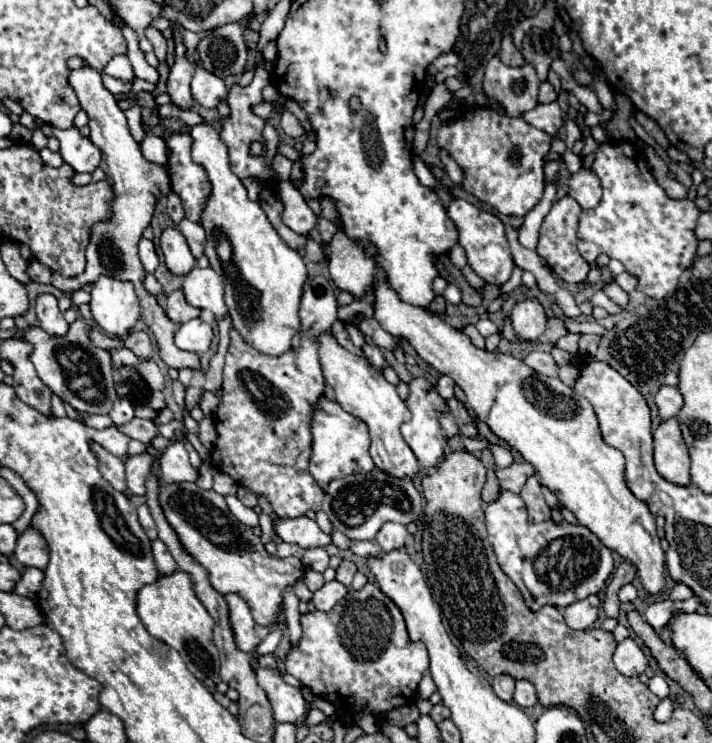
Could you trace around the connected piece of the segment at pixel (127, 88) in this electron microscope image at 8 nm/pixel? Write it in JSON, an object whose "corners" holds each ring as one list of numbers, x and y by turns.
{"corners":[[103,75,101,79,103,79,103,85,105,85,113,95,131,92,131,83,123,83,123,81,119,81,119,79,115,79,109,75]]}

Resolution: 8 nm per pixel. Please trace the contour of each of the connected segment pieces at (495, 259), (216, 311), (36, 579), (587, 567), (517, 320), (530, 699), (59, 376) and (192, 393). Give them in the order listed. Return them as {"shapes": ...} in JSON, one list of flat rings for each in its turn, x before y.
{"shapes":[[[453,199,447,213,457,225,459,243,467,251,469,265,475,269,475,273,485,283,493,283,493,285,505,283,511,277,515,263,511,263,511,251,509,251,509,245,507,245,505,233,503,233,503,223,499,221,499,217,475,207,473,203,469,203,465,199]],[[193,267,183,277,183,293,185,301,197,309,209,309,217,321,225,319,227,305,223,301,223,279,211,267,201,269]],[[27,567,13,591,21,597,31,597,41,589,41,581,43,581,43,571,35,569,35,567]],[[501,491,497,501,487,505,485,521,499,567,517,585,529,609,533,601,535,609,531,611,539,611,543,605,567,607,599,593,613,571,611,549,607,549,587,527,569,525,567,521,559,525,553,521,529,523,525,503,515,493]],[[521,299,511,311,513,331,519,341,537,341,547,325,545,309,537,299]],[[517,679,517,681,515,681,513,701,515,701,519,707,533,707,533,705,537,705,535,687,533,687,529,681,525,681,525,679]],[[77,319,69,325,67,337,51,337,41,327,27,327,19,331,15,337,29,341,33,345,31,363,37,369,41,381,61,399,65,399,77,411,89,411,97,415,109,415,117,393,111,375,111,355,99,347,95,347,89,337,89,327,83,319]],[[189,385,189,387,187,387,187,395,185,395,185,407,187,407,187,409,197,407,201,395,203,395,203,389,201,389,201,387,193,387,193,385]]]}

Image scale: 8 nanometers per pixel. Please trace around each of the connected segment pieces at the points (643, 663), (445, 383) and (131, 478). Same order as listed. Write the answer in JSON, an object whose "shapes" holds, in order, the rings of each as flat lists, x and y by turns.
{"shapes":[[[625,639,617,645,613,653,613,661,619,673,631,677,631,675,641,675,647,667,647,657,639,649,639,645,633,639]],[[447,375,439,377,439,381,437,381,437,393,443,399,451,399,453,397,453,387,455,387,455,383,451,381,451,377,447,377]],[[141,451,139,455,129,455,125,461,125,477,127,477,127,489,135,495,145,495,145,481,151,473,153,457,147,451]]]}

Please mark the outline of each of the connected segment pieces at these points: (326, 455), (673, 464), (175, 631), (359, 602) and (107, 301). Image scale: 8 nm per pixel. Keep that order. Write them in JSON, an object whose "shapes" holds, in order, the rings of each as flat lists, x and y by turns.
{"shapes":[[[327,397,319,399,319,405,315,407,315,413,311,417,311,437,313,441,311,441,309,473,321,487,339,477,369,473,375,467,369,455,367,425,359,417,343,411,335,401]],[[677,419,661,421,661,425,653,433,653,451,657,473,663,479,681,487,687,487,691,483,689,479,691,461]],[[181,569,169,575,159,571,157,581,143,585,143,589,137,593,137,613,145,629,153,637,165,641,171,649,179,651,183,663,199,681,205,681,209,675,219,673,219,653,213,645,215,621,197,599,189,573]],[[367,583,361,591,349,591,331,611,307,611,301,613,301,639,297,645,291,645,283,671,291,673,301,681,313,695,327,699,335,705,337,717,345,723,351,723,357,713,385,715,391,709,409,705,417,697,417,687,423,673,429,669,429,655,423,643,411,643,407,635,405,621,397,605,381,593,375,583]],[[99,277,91,287,89,301,97,325,115,337,127,335,139,319,139,299,129,281,115,281,113,277]]]}

